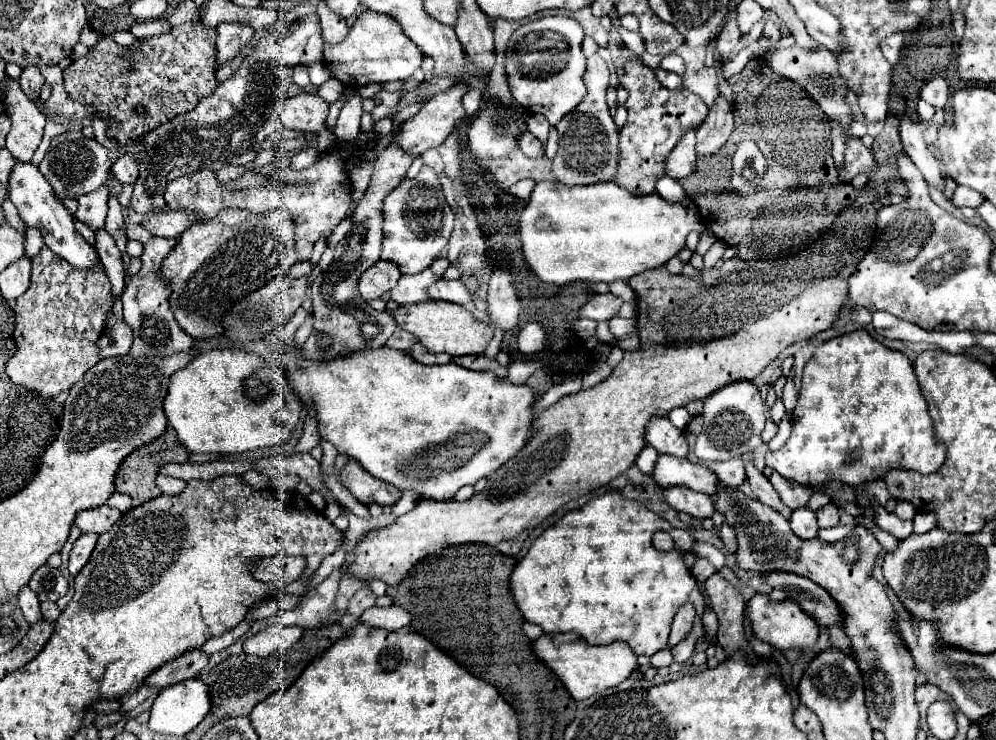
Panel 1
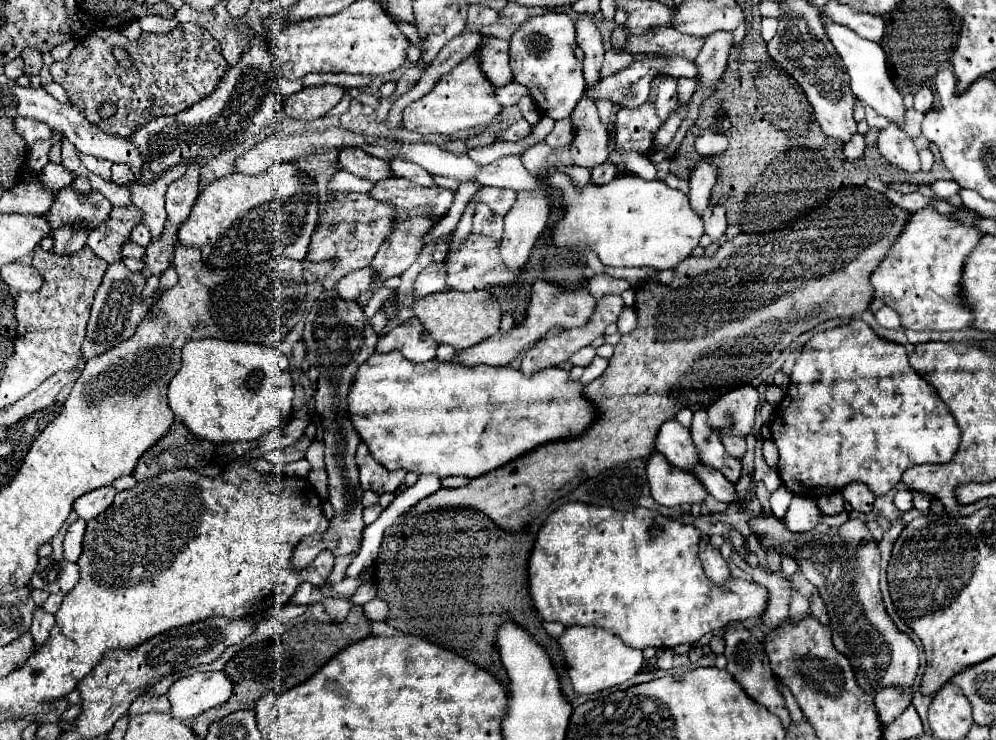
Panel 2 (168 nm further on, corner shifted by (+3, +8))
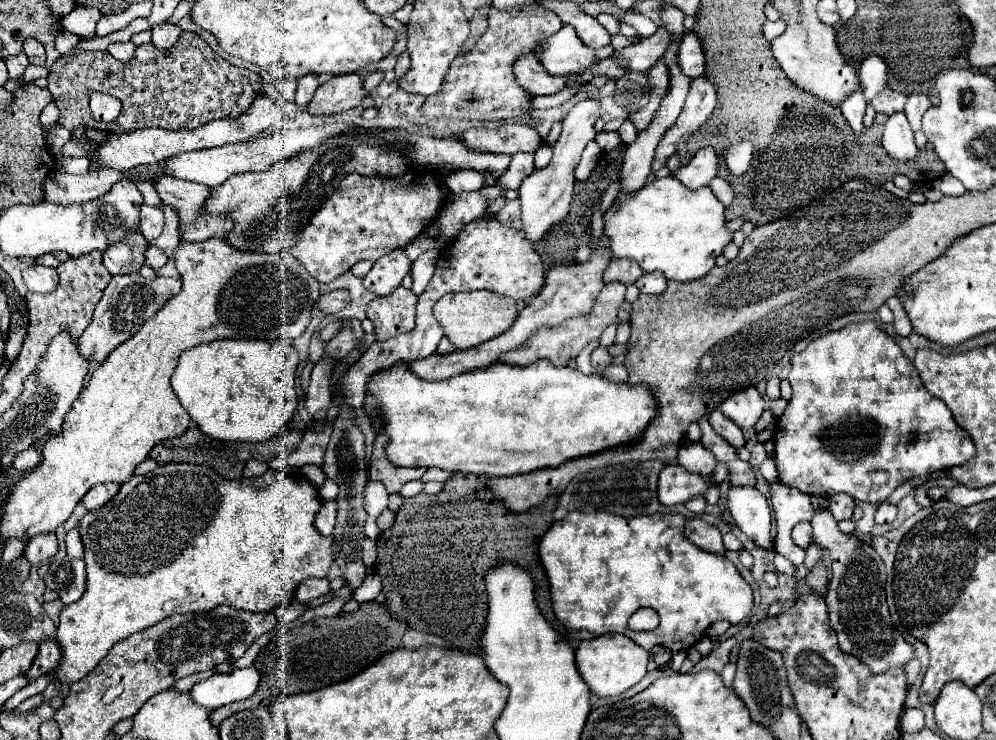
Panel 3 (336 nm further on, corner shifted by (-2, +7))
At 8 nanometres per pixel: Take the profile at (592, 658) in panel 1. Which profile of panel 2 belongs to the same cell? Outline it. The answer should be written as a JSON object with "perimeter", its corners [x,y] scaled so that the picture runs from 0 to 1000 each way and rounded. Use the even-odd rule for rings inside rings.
{"perimeter":[[[574,845],[562,858],[560,869],[570,893],[570,912],[574,918],[574,928],[582,939],[600,936],[614,926],[622,926],[645,904],[645,880],[627,872],[620,861],[602,847]]]}

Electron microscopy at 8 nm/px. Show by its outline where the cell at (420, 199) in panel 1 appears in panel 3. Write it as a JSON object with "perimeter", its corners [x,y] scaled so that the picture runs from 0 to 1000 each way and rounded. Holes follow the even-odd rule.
{"perimeter":[[[397,338],[377,354],[377,359],[364,376],[364,386],[379,400],[391,400],[399,386],[403,386],[403,378],[411,368],[413,351],[407,346],[407,338]]]}

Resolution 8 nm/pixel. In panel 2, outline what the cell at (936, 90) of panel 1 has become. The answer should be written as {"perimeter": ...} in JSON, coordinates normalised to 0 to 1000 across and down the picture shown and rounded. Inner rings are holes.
{"perimeter":[[[924,118],[918,128],[918,147],[930,153],[936,147],[936,139],[938,139],[938,123],[934,118]]]}

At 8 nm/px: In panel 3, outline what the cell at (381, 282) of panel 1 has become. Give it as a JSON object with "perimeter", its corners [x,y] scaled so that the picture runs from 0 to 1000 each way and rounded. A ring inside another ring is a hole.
{"perimeter":[[[336,392],[330,397],[322,397],[320,405],[316,408],[316,416],[322,419],[324,424],[338,424],[342,416],[346,416],[350,408],[350,395],[348,392]]]}

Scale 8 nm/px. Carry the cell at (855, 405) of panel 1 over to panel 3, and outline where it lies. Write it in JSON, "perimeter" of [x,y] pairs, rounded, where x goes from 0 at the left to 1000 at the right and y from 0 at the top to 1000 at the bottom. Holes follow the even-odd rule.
{"perimeter":[[[866,432],[866,435],[856,435],[850,438],[844,446],[832,449],[820,459],[816,459],[806,476],[800,476],[794,486],[794,503],[792,503],[792,516],[796,524],[796,538],[790,546],[788,559],[779,570],[777,585],[777,614],[778,614],[778,632],[782,641],[782,649],[786,654],[792,654],[800,662],[804,662],[806,668],[812,670],[828,670],[834,673],[842,665],[852,668],[856,676],[864,676],[864,678],[874,678],[874,681],[885,681],[891,676],[891,670],[907,651],[911,649],[923,649],[929,646],[931,641],[939,638],[939,635],[951,635],[957,630],[965,630],[969,624],[973,624],[979,616],[979,600],[975,595],[975,589],[971,584],[967,584],[967,578],[963,578],[951,551],[951,546],[939,535],[935,535],[927,516],[923,514],[923,505],[919,500],[919,495],[913,489],[913,484],[909,486],[907,473],[903,470],[903,465],[891,454],[879,432]],[[832,581],[832,584],[830,584]],[[913,586],[921,586],[919,597],[913,597]]]}

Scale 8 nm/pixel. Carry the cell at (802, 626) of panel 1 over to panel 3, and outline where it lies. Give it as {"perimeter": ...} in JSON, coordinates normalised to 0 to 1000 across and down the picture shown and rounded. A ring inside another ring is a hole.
{"perimeter":[[[573,692],[565,703],[555,705],[541,735],[541,749],[551,778],[553,816],[559,838],[569,851],[591,851],[595,857],[621,854],[650,878],[664,870],[674,881],[698,873],[720,838],[742,843],[756,822],[754,792],[732,754],[698,741],[686,724],[686,708],[688,700],[684,695],[664,692],[640,700],[623,700],[611,692]],[[642,822],[656,822],[662,830],[658,854],[638,854],[630,846],[632,832]]]}

